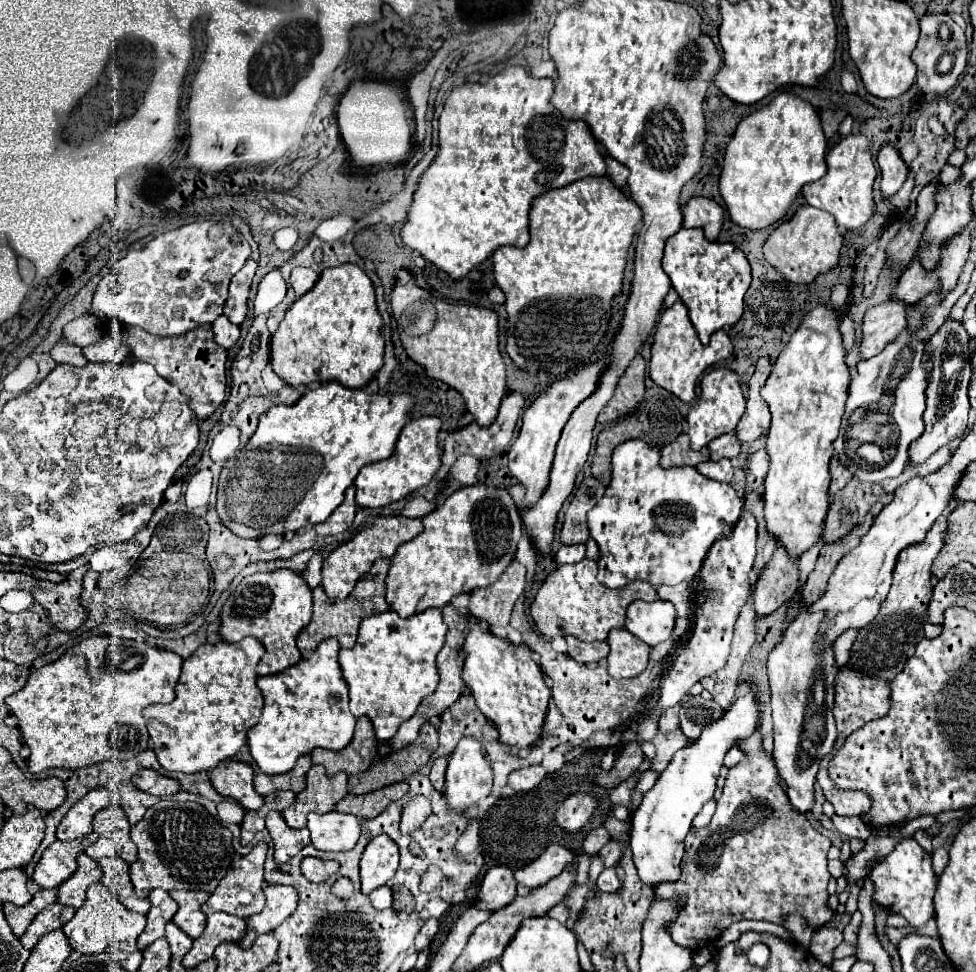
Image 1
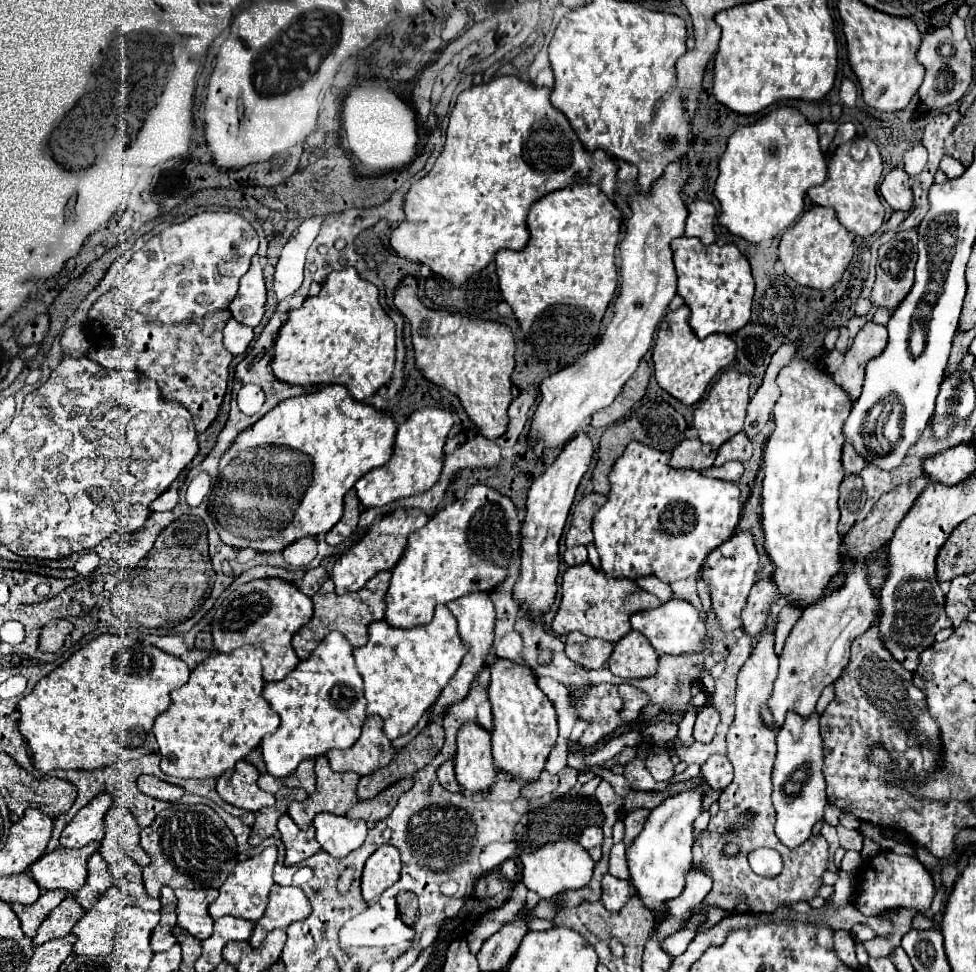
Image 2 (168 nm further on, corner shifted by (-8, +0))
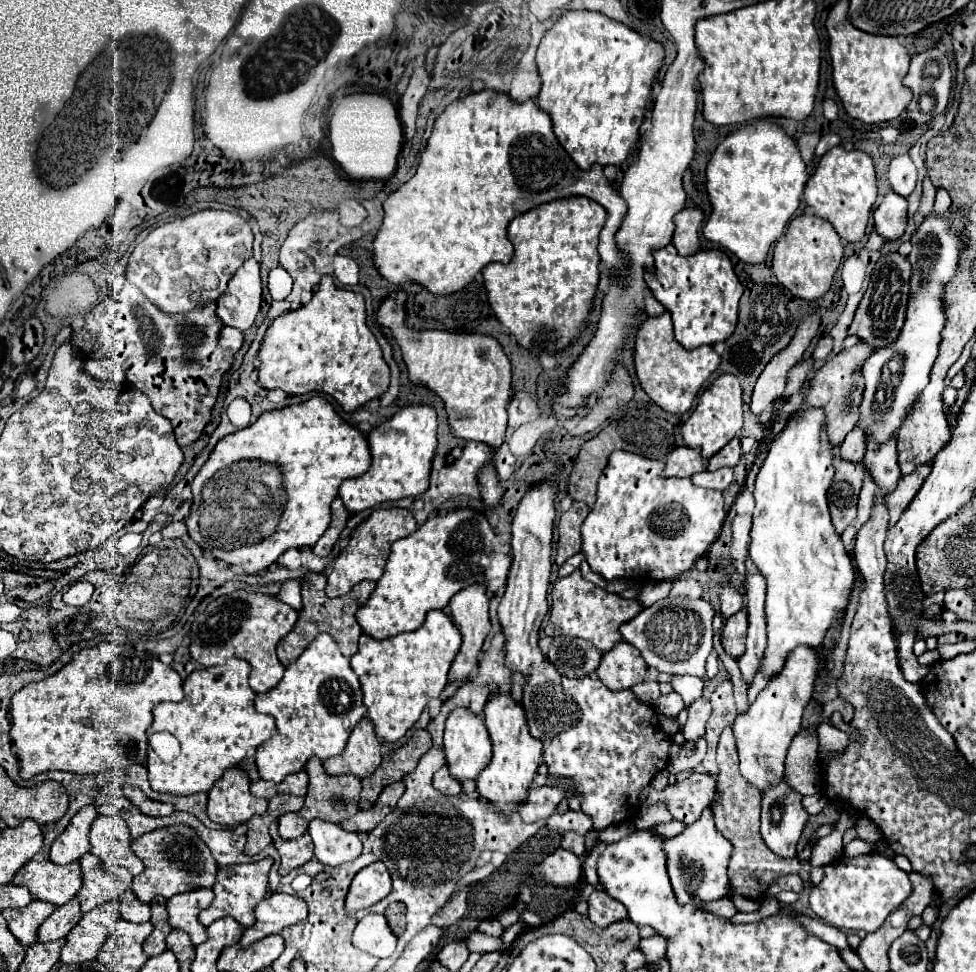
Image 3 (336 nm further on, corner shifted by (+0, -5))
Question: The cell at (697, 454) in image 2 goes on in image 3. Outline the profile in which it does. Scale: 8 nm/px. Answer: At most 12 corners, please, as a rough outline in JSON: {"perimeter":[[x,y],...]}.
{"perimeter":[[677,447],[667,455],[665,477],[705,471],[699,449]]}

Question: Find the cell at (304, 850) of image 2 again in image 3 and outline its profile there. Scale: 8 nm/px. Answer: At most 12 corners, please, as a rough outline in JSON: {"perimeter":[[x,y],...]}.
{"perimeter":[[277,821],[269,825],[281,855],[279,875],[305,865],[313,857],[311,835],[283,839]]}

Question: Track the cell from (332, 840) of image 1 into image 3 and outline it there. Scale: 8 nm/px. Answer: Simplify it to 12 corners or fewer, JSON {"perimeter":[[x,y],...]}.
{"perimeter":[[313,819],[315,857],[337,867],[361,853],[361,839],[337,823]]}

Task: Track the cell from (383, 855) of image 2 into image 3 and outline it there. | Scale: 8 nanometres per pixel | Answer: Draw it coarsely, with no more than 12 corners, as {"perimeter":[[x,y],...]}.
{"perimeter":[[381,861],[355,875],[347,911],[367,909],[391,893],[391,875]]}

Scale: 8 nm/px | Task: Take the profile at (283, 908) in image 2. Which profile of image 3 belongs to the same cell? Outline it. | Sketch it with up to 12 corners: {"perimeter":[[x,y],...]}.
{"perimeter":[[269,893],[255,907],[255,925],[239,945],[281,933],[307,919],[303,899]]}

